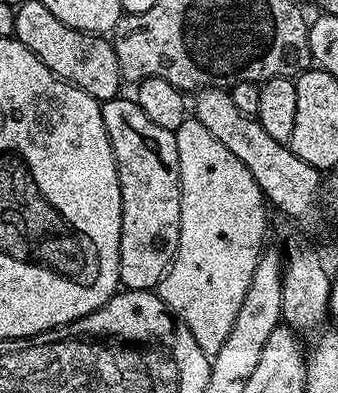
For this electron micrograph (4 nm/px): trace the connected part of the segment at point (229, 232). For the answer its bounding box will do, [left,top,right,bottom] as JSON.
[155,116,267,356]

